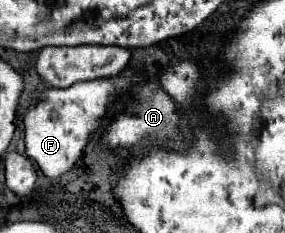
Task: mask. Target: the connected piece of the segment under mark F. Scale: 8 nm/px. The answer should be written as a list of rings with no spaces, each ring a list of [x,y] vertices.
[[[125,70],[123,74],[109,80],[93,80],[89,84],[73,84],[73,88],[49,88],[39,94],[37,104],[33,104],[25,114],[25,146],[27,156],[37,162],[41,172],[47,178],[59,178],[69,172],[79,160],[89,134],[99,126],[105,116],[109,96],[121,90],[127,90],[141,76],[133,70]]]

